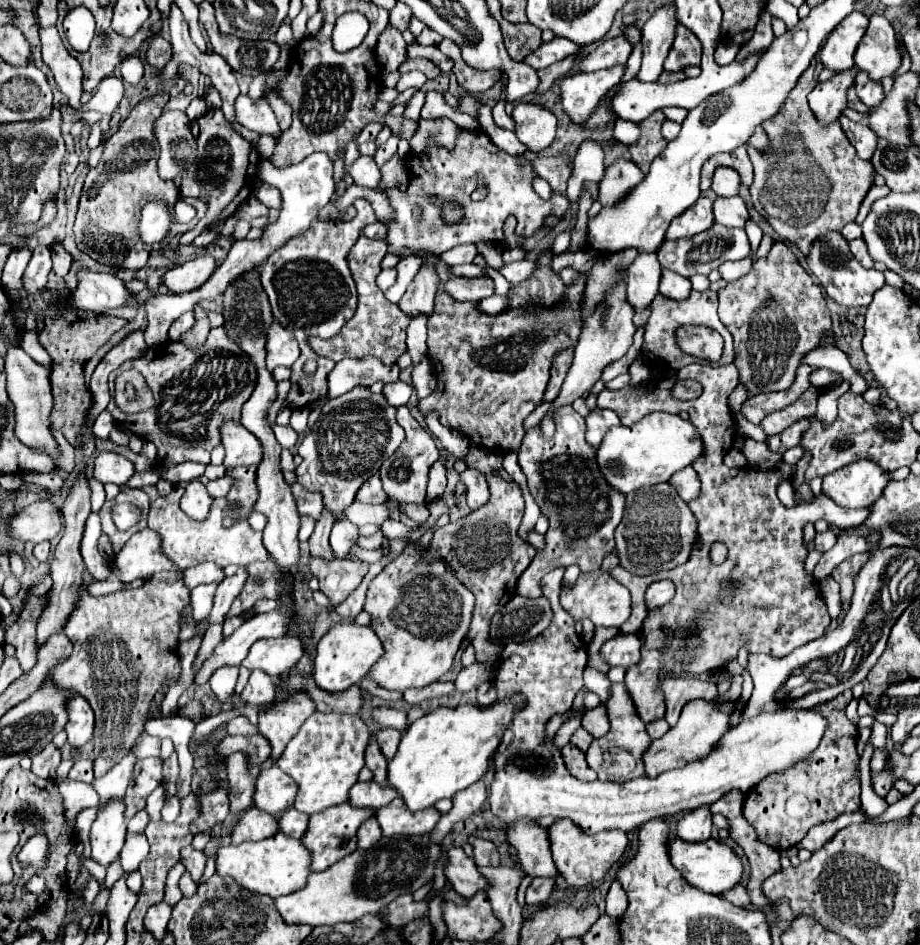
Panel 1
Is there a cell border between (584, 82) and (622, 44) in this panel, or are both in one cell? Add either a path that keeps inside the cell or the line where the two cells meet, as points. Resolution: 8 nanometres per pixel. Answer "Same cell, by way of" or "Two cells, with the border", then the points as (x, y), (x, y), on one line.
Two cells, with the border (581, 72), (591, 73), (602, 69), (615, 67), (619, 64), (626, 64)

